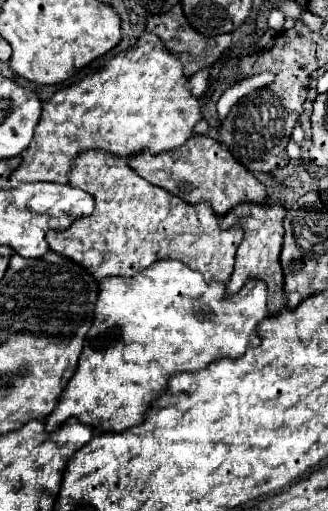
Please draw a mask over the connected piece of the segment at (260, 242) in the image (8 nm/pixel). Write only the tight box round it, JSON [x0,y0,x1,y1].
[220,202,288,316]

